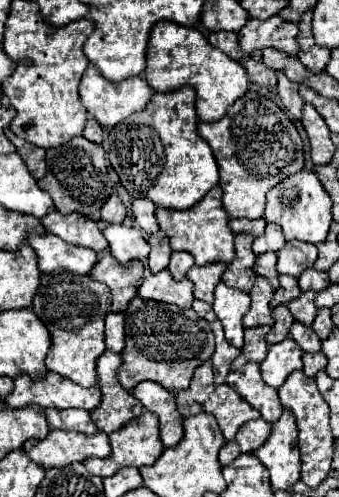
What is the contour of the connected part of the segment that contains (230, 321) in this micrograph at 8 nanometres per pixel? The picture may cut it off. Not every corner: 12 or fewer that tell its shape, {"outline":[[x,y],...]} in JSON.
{"outline":[[218,283],[212,307],[226,341],[244,345],[242,319],[250,295]]}

